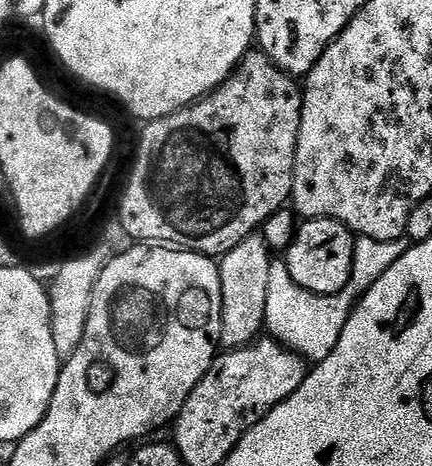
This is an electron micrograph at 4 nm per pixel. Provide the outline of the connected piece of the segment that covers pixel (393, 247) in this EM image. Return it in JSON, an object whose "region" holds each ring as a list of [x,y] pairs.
{"region":[[[360,237],[353,245],[353,268],[347,285],[334,295],[316,295],[307,289],[303,289],[291,277],[291,273],[285,268],[284,258],[274,258],[271,265],[271,277],[267,281],[267,313],[265,314],[265,331],[278,343],[284,345],[289,351],[295,352],[310,364],[322,363],[339,345],[339,333],[343,333],[343,325],[347,325],[350,313],[357,306],[357,300],[366,295],[407,253],[411,243],[408,238],[395,241],[375,241],[371,237]]]}

